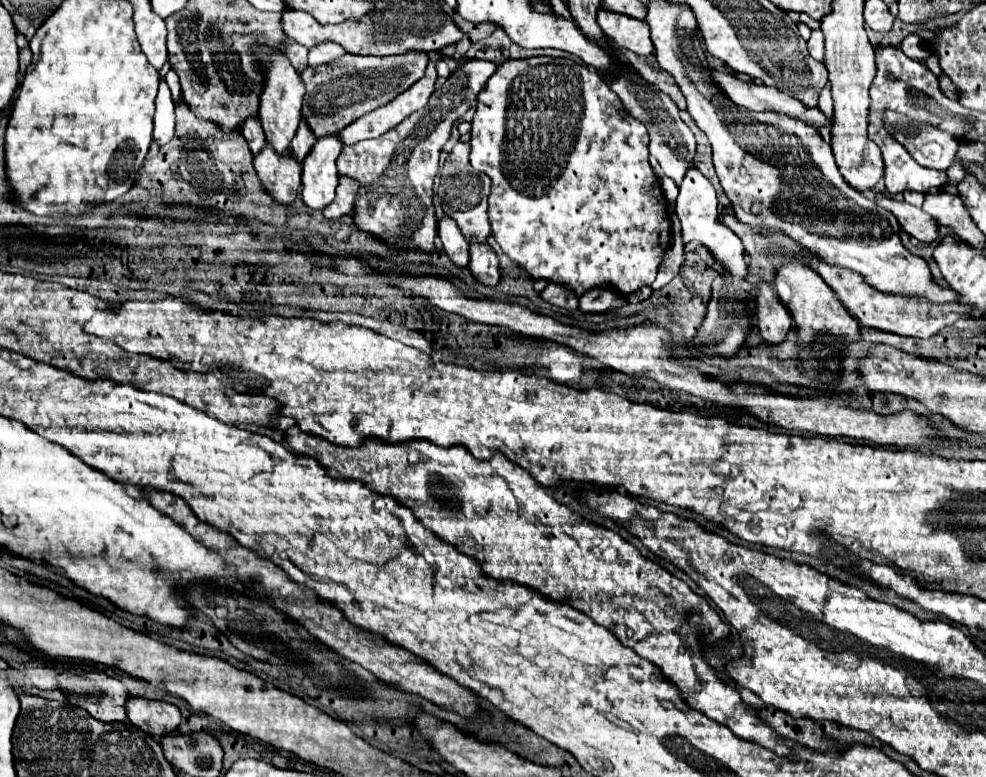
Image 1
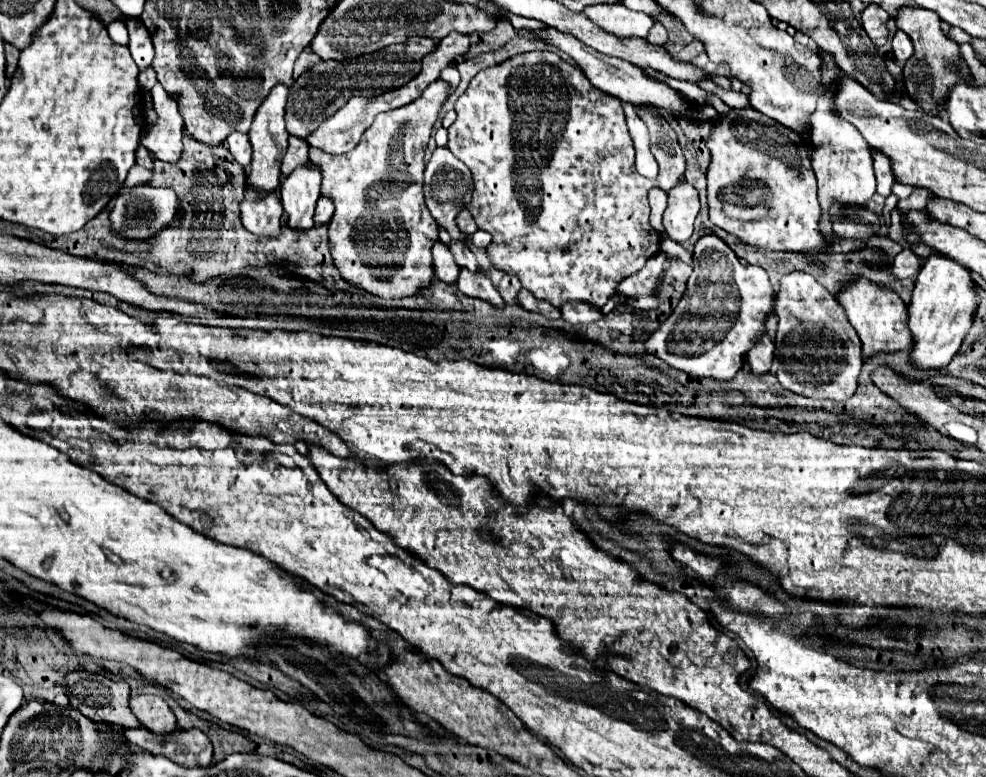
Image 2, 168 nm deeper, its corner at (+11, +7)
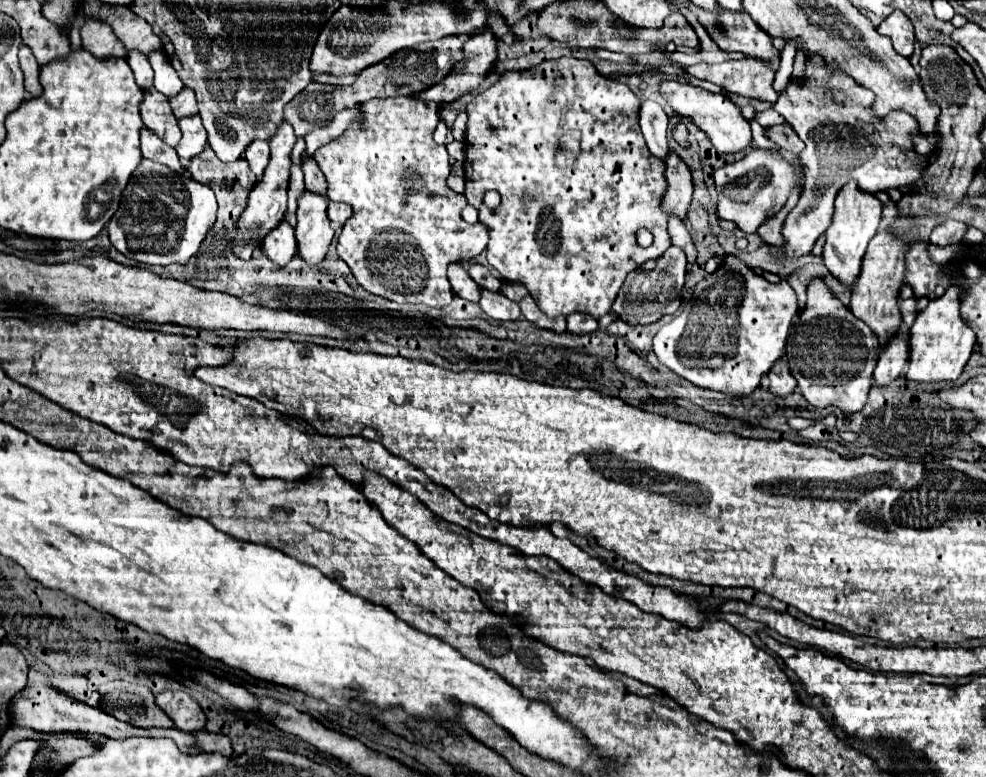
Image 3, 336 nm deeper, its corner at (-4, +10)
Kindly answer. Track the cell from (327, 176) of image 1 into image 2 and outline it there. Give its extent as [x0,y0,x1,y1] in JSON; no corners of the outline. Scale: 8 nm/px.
[280,163,320,229]

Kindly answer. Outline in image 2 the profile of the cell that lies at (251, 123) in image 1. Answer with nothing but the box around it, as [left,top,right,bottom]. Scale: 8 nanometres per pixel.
[226,133,252,169]

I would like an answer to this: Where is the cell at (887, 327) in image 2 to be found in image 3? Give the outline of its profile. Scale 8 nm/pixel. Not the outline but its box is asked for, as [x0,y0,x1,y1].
[873,336,909,386]

